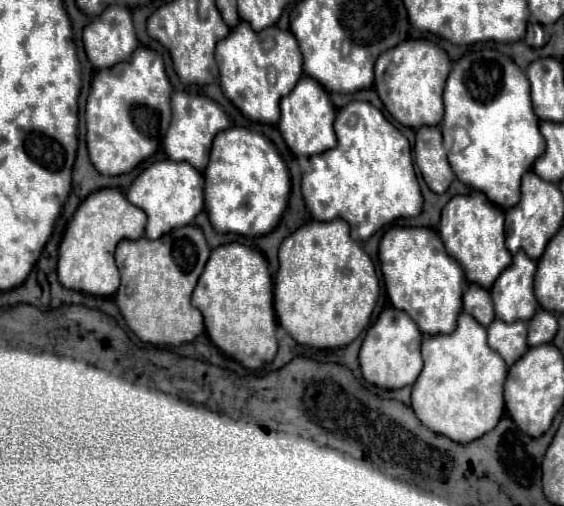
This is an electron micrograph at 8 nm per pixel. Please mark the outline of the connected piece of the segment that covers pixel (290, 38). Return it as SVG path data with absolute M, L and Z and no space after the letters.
M240 22L230 36L218 40L216 62L220 70L220 84L226 98L230 98L246 118L264 124L276 124L280 118L280 98L286 96L302 78L302 54L294 34L270 26L254 32L250 24Z

